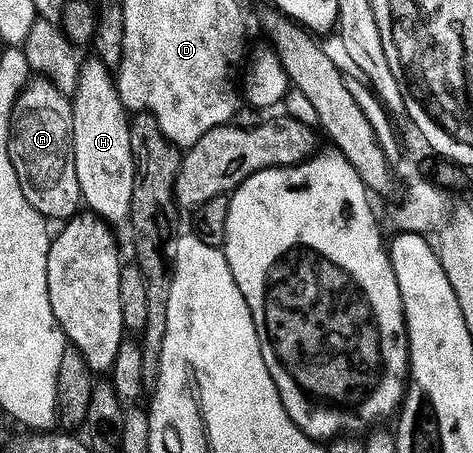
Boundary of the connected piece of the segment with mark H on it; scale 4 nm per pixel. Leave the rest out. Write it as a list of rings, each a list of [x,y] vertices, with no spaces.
[[[85,60],[81,65],[78,90],[72,96],[73,105],[73,145],[75,146],[75,170],[79,174],[81,199],[84,207],[92,215],[100,216],[106,224],[118,226],[129,220],[131,198],[135,190],[135,162],[131,154],[131,123],[130,113],[127,111],[121,96],[117,93],[114,73],[101,60]]]

